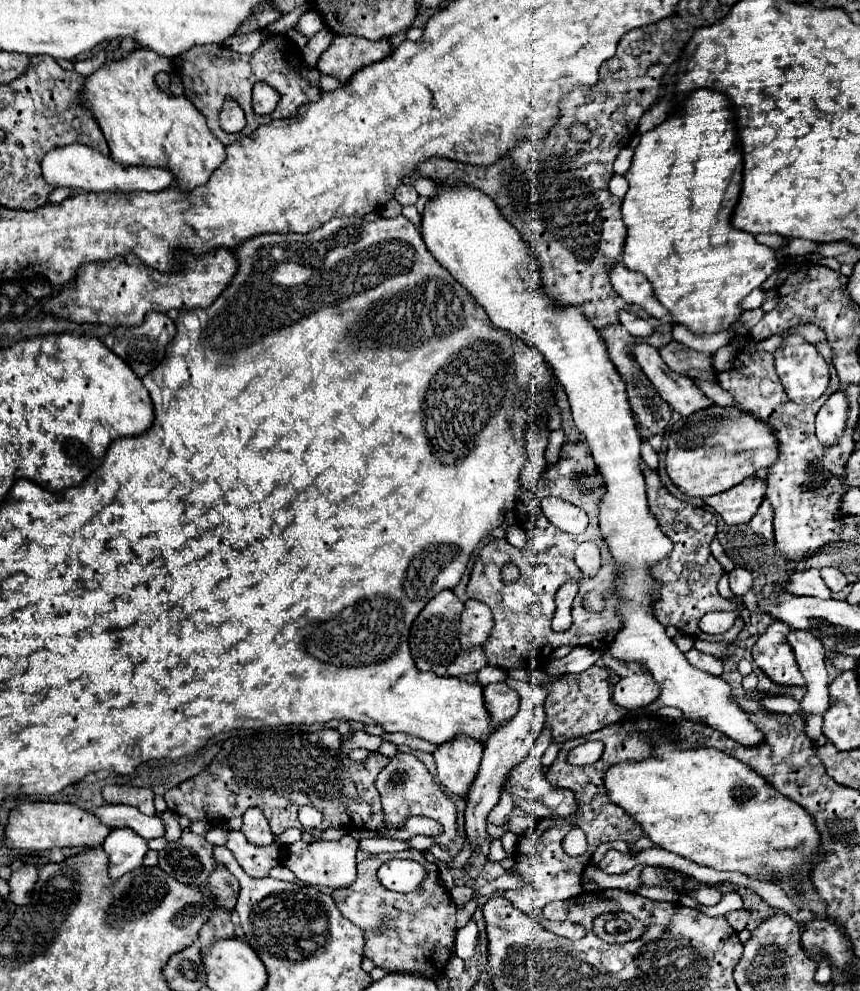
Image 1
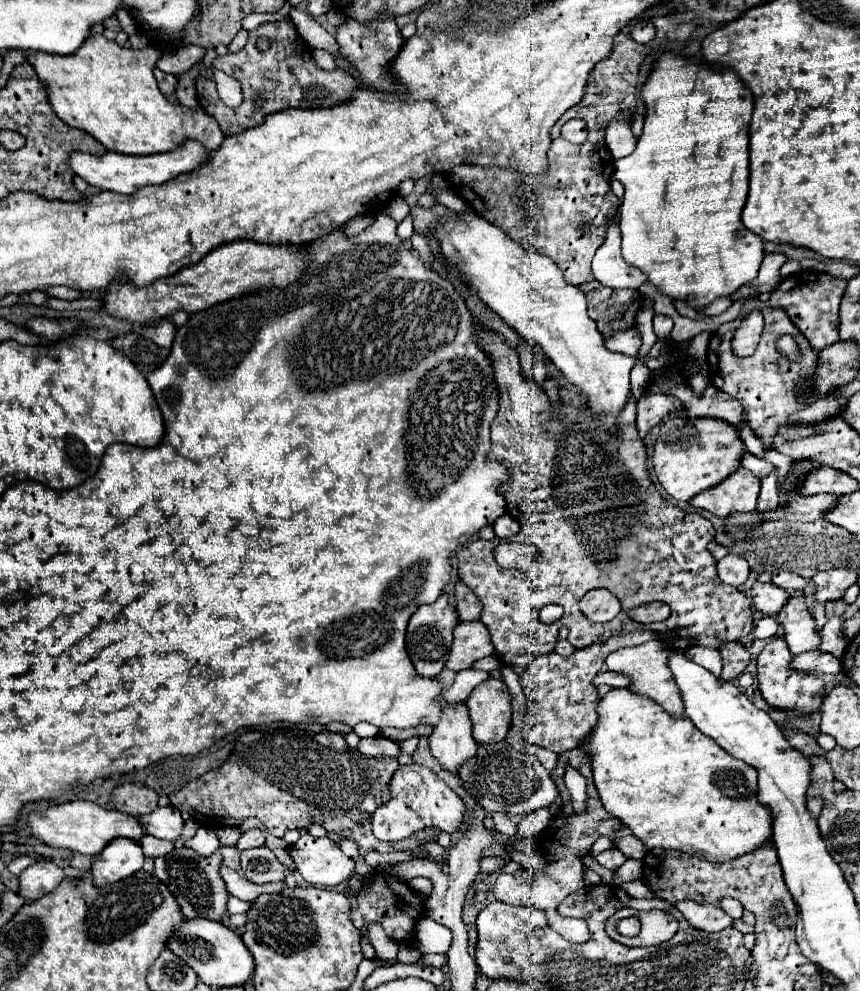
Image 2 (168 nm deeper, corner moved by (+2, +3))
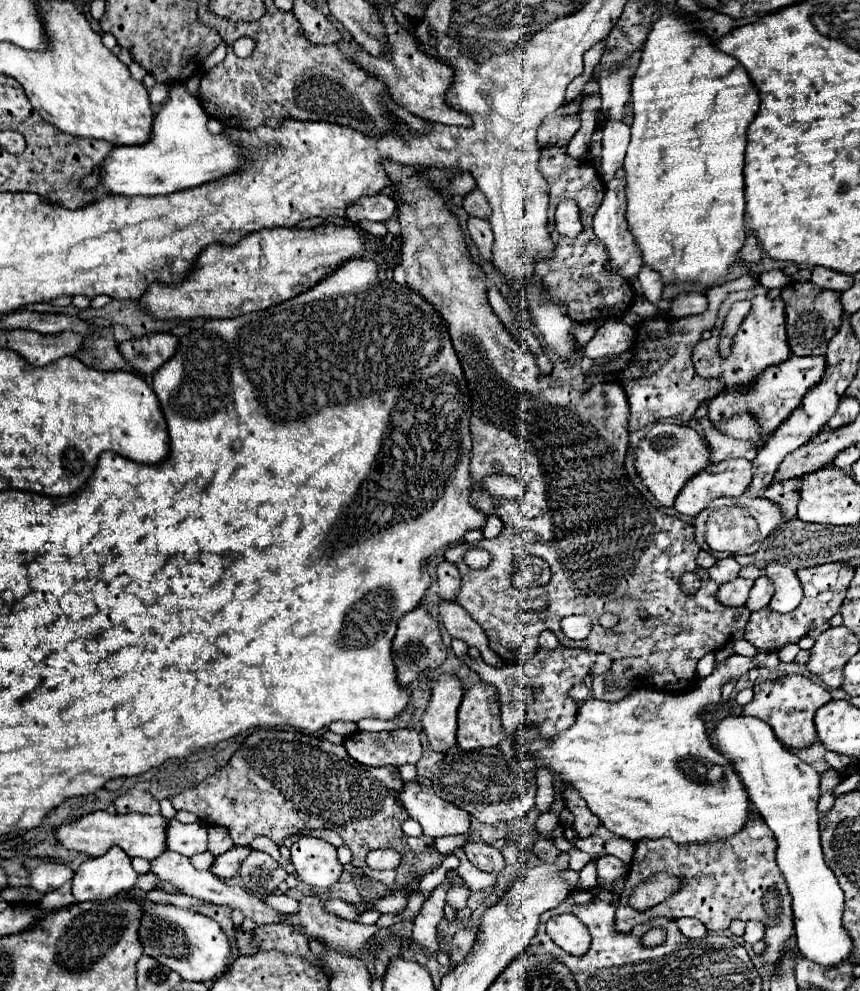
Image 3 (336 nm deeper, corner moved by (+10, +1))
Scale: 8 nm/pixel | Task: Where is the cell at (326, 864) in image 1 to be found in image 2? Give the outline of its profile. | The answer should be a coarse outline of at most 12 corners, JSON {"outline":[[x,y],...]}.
{"outline":[[307,832],[291,846],[299,874],[337,886],[355,862],[333,840]]}

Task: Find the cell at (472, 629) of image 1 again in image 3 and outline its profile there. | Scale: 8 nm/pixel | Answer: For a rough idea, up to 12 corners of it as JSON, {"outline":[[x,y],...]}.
{"outline":[[455,564],[437,566],[441,600],[457,600],[461,574]]}

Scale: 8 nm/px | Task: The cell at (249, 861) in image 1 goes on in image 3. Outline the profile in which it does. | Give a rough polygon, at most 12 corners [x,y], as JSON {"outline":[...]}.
{"outline":[[265,852],[239,868],[245,888],[261,898],[287,872]]}

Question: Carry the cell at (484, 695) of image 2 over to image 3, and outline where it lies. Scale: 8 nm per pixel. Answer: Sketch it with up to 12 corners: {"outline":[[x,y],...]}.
{"outline":[[487,682],[459,706],[457,746],[497,746],[501,704]]}

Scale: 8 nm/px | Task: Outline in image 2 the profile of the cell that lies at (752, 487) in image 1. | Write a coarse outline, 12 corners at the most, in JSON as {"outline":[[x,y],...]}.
{"outline":[[739,468],[689,504],[719,518],[753,512],[759,478]]}

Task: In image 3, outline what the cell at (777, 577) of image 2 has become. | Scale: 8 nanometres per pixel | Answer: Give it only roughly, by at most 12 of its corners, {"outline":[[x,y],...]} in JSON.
{"outline":[[767,576],[755,580],[749,594],[751,612],[761,610],[773,596],[773,582]]}

